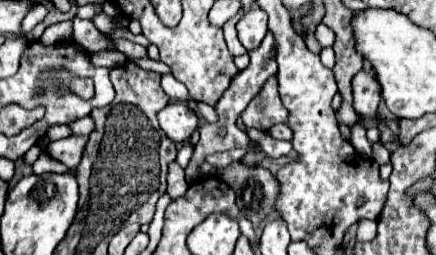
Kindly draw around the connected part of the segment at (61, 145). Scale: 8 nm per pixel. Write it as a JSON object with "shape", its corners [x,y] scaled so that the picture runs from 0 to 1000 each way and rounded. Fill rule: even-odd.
{"shape":[[[165,529],[165,537],[138,545],[138,553],[115,553],[110,592],[138,639],[156,647],[161,663],[174,663],[179,655],[179,631],[188,624],[197,553],[202,553],[202,537],[174,537],[174,529]]]}

